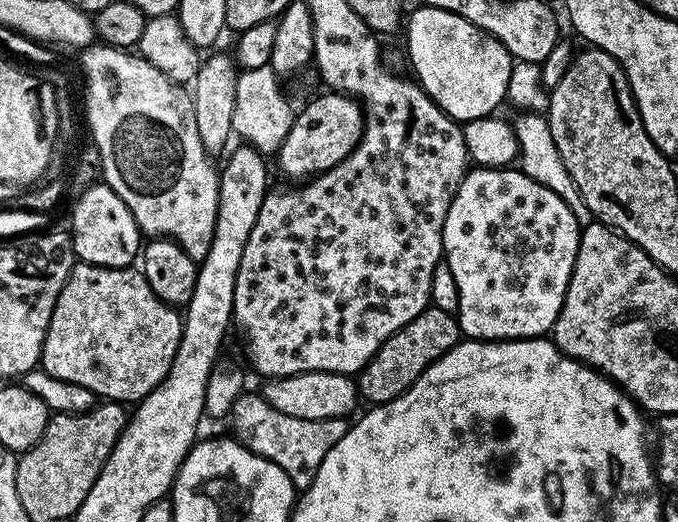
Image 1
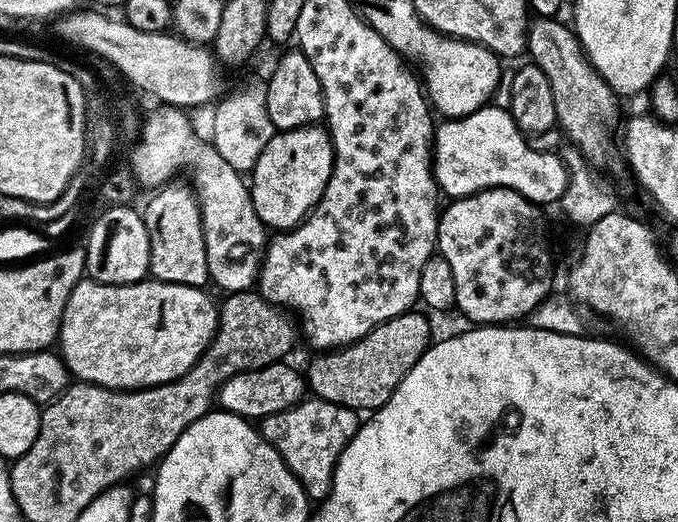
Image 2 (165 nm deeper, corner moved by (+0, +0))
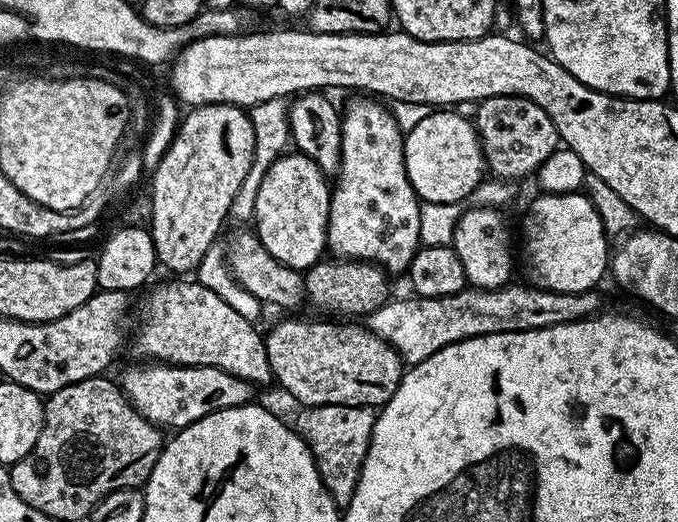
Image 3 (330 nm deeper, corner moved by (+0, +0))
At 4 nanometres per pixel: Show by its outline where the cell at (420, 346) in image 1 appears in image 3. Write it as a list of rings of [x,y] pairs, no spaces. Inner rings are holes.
[[[284,320],[281,324],[276,324],[272,328],[272,333],[267,333],[264,341],[264,349],[268,355],[268,361],[272,367],[272,375],[275,383],[281,384],[290,395],[304,406],[314,404],[345,404],[346,406],[358,406],[366,408],[369,406],[383,406],[386,401],[394,394],[394,390],[400,385],[402,375],[402,361],[396,349],[391,348],[380,336],[375,336],[367,326],[358,325],[356,322],[332,322],[336,324],[323,324],[320,320]]]

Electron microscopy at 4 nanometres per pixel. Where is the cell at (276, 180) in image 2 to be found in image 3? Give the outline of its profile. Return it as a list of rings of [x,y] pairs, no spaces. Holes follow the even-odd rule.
[[[281,154],[272,165],[264,170],[264,177],[257,188],[256,210],[254,215],[254,231],[260,237],[262,246],[278,262],[287,268],[307,270],[320,263],[326,252],[328,239],[328,202],[330,199],[330,184],[325,173],[320,171],[308,156]]]

